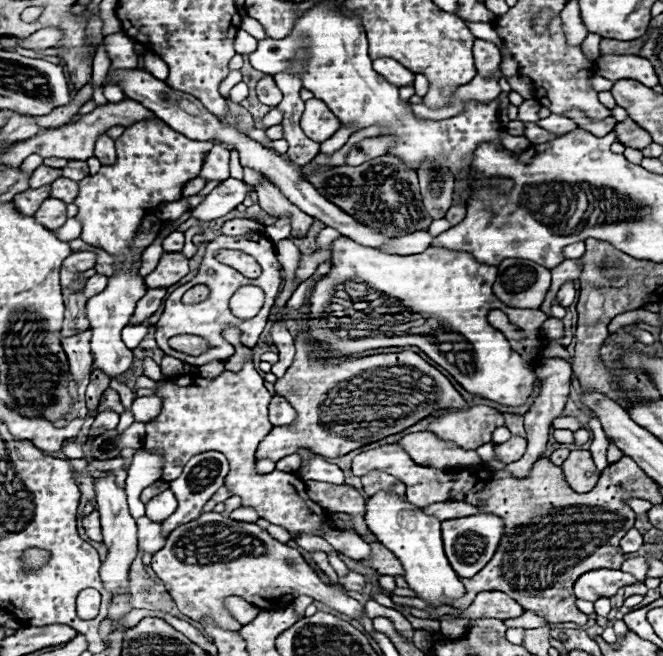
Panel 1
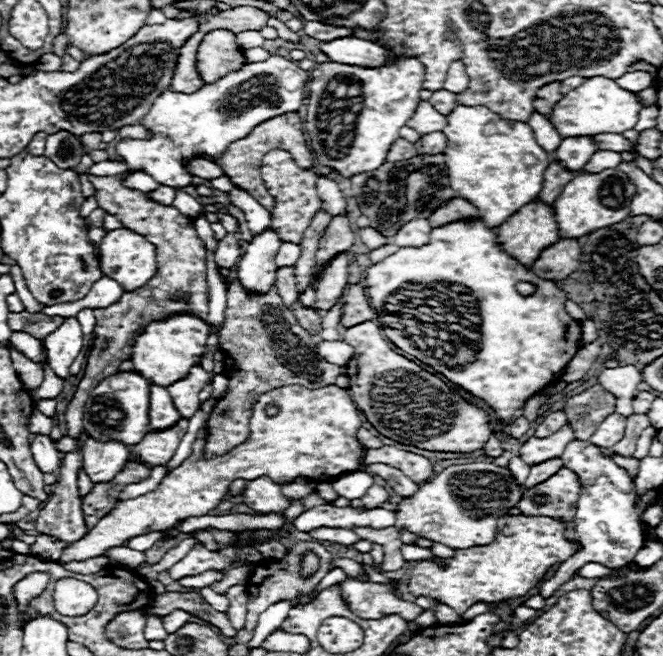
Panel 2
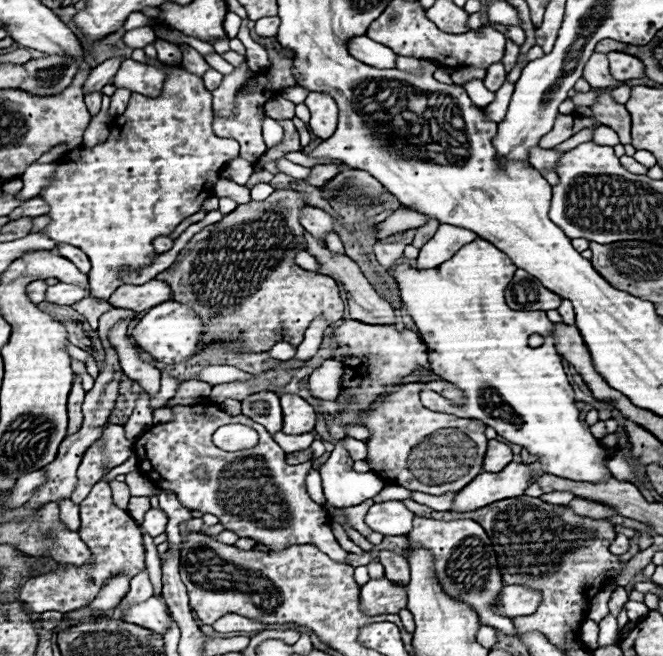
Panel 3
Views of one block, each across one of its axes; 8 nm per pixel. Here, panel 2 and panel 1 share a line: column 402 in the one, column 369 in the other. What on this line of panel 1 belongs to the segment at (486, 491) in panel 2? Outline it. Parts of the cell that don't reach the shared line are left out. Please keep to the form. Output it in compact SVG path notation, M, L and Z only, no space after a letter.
M376 492L366 502L366 524L378 536L380 544L396 554L406 570L406 582L410 590L418 594L418 598L428 600L434 606L442 606L444 598L460 598L464 596L464 586L458 574L450 568L440 534L440 520L426 514L420 506L410 504L406 498L400 498L394 492Z

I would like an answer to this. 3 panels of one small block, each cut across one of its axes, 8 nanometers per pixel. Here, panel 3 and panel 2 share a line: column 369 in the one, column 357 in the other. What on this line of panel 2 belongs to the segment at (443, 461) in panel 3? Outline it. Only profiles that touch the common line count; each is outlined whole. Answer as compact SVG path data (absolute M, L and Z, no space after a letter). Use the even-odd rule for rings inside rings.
M282 386L270 390L258 396L252 408L250 438L244 444L236 446L226 456L204 458L204 430L200 430L192 444L192 454L174 468L156 490L132 500L120 500L112 512L86 532L82 540L64 548L56 562L68 564L104 556L106 550L124 546L130 538L148 532L164 532L188 516L204 516L224 500L230 482L236 478L252 480L258 476L270 476L278 484L284 484L298 476L306 476L316 482L330 482L340 474L352 472L362 460L362 444L356 438L356 430L362 422L362 412L356 410L350 392L344 388L326 386L308 390L302 386ZM268 402L276 402L280 406L280 420L264 414L264 406Z

